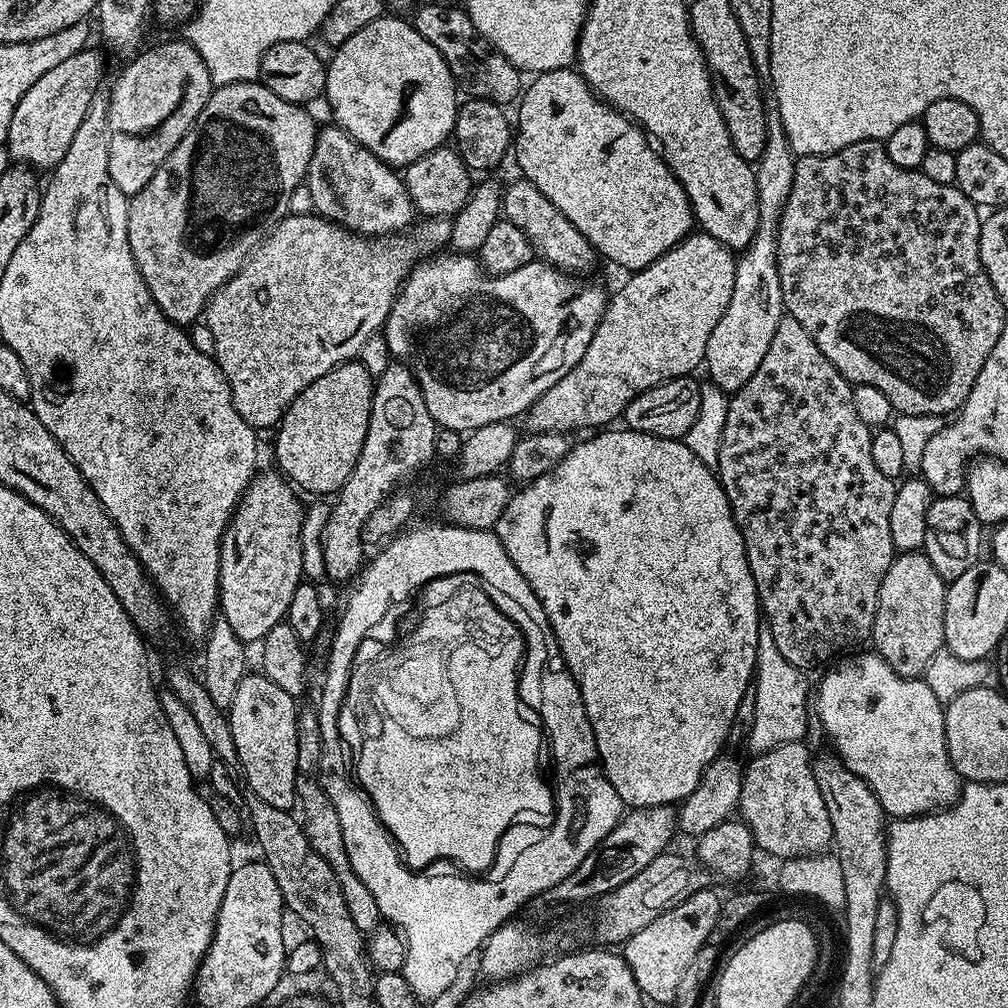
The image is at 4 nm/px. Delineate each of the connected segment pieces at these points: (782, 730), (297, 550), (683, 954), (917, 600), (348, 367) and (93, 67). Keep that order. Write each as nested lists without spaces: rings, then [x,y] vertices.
[[[763,618],[759,622],[755,668],[752,694],[754,720],[748,738],[752,752],[759,754],[784,743],[801,741],[805,737],[808,724],[806,716],[808,712],[810,714],[809,703],[808,706],[805,703],[807,698],[808,701],[810,698],[810,688],[808,692],[808,682],[805,678],[807,675],[778,653],[768,621]]]
[[[279,471],[263,472],[252,477],[220,540],[218,612],[248,646],[263,641],[287,617],[290,598],[304,572],[304,544],[300,541],[304,508],[296,497],[297,489]]]
[[[705,890],[685,896],[680,903],[673,904],[671,908],[665,910],[658,918],[654,918],[654,922],[650,922],[650,926],[646,926],[643,930],[638,930],[638,934],[634,934],[623,944],[622,955],[624,960],[634,974],[641,993],[649,1001],[652,999],[656,1004],[668,1005],[675,1001],[678,994],[678,986],[691,973],[688,971],[691,970],[692,963],[695,962],[696,956],[698,960],[698,957],[703,953],[704,946],[708,942],[708,935],[714,930],[714,926],[720,917],[722,900],[721,897],[716,897],[714,893],[715,891]]]
[[[923,551],[901,552],[882,578],[870,633],[871,647],[899,676],[923,677],[934,654],[944,648],[946,582]]]
[[[361,362],[339,364],[334,370],[322,374],[318,382],[310,382],[294,402],[288,404],[284,417],[275,429],[276,460],[279,471],[297,489],[305,488],[308,492],[329,492],[335,494],[350,478],[354,470],[354,462],[358,462],[358,454],[362,454],[362,442],[366,442],[366,426],[370,422],[370,406],[372,405],[372,390],[374,376],[368,373],[368,368]]]
[[[92,46],[85,47],[78,54],[70,54],[58,66],[53,66],[22,94],[22,102],[14,106],[14,114],[10,118],[6,147],[8,155],[17,165],[27,166],[33,170],[51,170],[70,150],[70,141],[78,131],[82,118],[86,118],[86,110],[90,110],[90,102],[96,93],[101,91],[104,80],[104,56],[95,52]]]

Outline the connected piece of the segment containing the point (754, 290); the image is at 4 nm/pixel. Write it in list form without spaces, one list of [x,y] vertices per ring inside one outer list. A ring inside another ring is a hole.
[[[765,95],[764,107],[768,114],[766,146],[754,164],[758,190],[758,230],[747,248],[739,253],[734,274],[734,294],[730,294],[730,306],[726,306],[722,318],[718,318],[718,326],[714,326],[714,334],[710,334],[710,342],[706,342],[703,362],[703,367],[708,368],[707,379],[726,394],[736,392],[750,382],[754,370],[762,366],[766,350],[770,350],[770,338],[774,338],[778,322],[786,314],[778,278],[776,243],[782,210],[786,206],[786,198],[790,198],[790,186],[794,186],[798,157],[792,151],[790,138],[786,138],[775,96]]]

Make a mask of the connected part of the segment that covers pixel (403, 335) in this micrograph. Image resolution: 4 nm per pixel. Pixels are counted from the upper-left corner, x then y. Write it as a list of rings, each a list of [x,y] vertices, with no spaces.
[[[451,250],[433,254],[419,261],[416,267],[409,271],[386,318],[382,337],[384,336],[385,342],[388,343],[388,352],[392,358],[407,364],[416,376],[418,386],[426,398],[426,410],[430,410],[437,426],[441,429],[449,428],[452,432],[471,434],[476,428],[490,426],[494,422],[515,421],[517,419],[515,416],[520,416],[523,412],[525,415],[531,409],[532,404],[538,402],[541,394],[550,390],[554,382],[558,382],[580,361],[582,354],[586,354],[586,346],[590,346],[590,338],[594,338],[594,330],[605,308],[608,307],[609,297],[606,292],[604,296],[603,290],[598,285],[591,284],[588,280],[579,280],[576,276],[579,275],[569,274],[565,269],[555,268],[553,264],[539,258],[533,259],[531,264],[522,266],[518,270],[510,270],[510,274],[490,276],[482,271],[479,259],[475,255]]]

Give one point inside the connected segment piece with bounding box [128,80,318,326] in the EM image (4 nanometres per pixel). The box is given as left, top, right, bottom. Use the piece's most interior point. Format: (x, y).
(215, 198)

